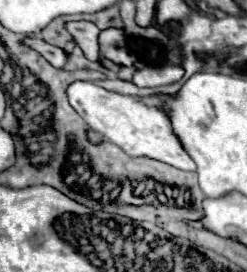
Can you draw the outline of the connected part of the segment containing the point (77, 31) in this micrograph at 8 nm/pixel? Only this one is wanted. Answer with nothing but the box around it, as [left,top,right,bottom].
[66,21,100,59]

